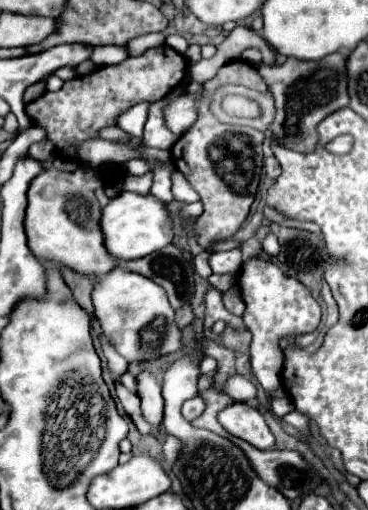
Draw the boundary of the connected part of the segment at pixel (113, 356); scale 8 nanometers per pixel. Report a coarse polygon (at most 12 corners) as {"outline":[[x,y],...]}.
{"outline":[[97,321],[93,327],[101,337],[115,383],[127,371],[127,361],[103,339]]}

